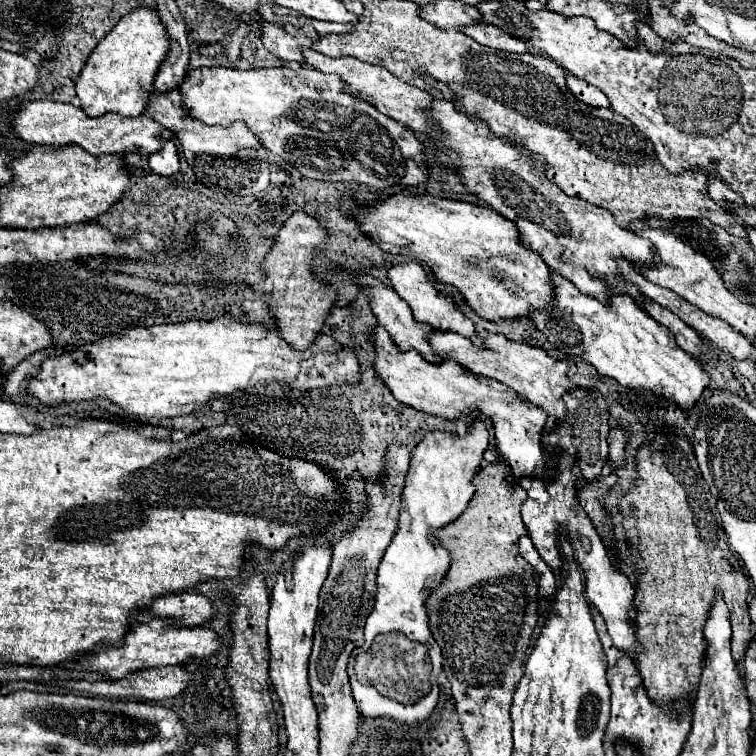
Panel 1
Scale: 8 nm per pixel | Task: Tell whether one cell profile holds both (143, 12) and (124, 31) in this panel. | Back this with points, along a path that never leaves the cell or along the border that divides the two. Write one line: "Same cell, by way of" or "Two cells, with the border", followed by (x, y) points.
Same cell, by way of (143, 29)

